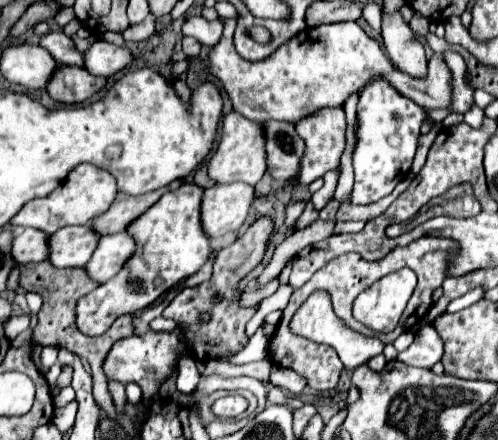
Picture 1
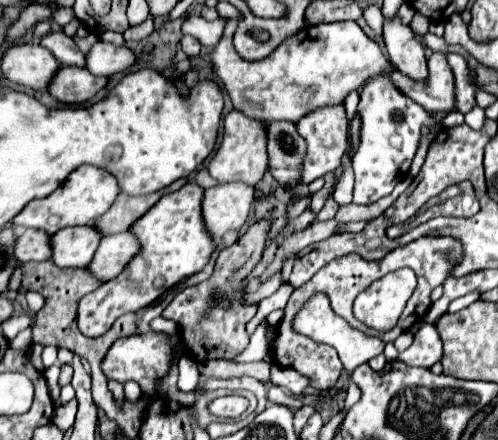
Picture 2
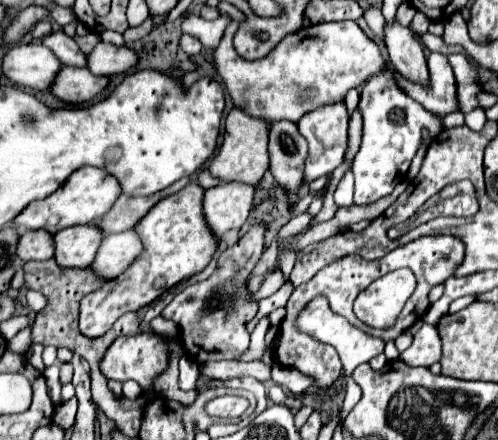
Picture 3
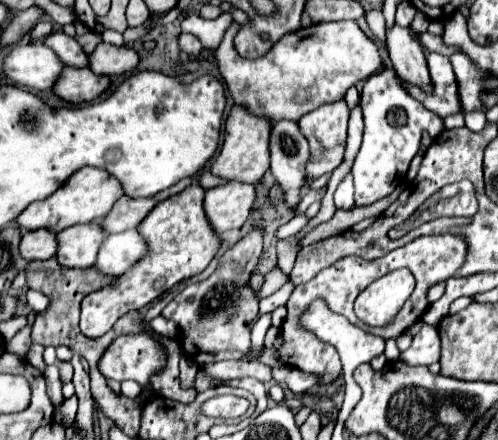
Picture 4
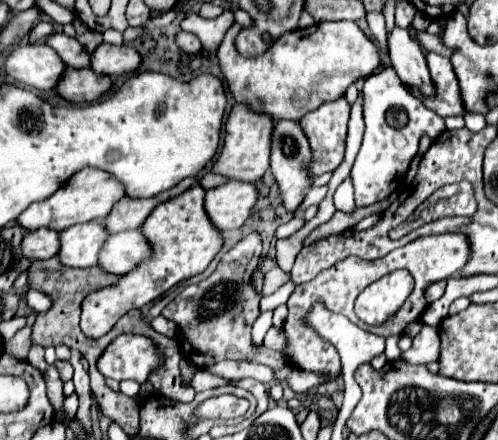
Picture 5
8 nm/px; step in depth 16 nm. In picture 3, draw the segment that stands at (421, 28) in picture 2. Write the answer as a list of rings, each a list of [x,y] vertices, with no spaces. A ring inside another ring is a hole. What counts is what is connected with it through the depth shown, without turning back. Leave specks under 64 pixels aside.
[[[416,12],[416,16],[414,16],[414,20],[412,20],[410,28],[414,30],[414,34],[424,34],[424,32],[428,30],[428,24],[430,24],[428,16],[424,16],[422,12]]]

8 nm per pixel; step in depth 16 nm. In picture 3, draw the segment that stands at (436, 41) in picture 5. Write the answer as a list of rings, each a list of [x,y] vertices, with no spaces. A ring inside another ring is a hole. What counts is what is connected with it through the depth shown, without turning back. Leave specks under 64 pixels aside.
[[[422,34],[420,40],[422,40],[422,44],[424,44],[430,52],[440,52],[440,54],[446,54],[446,56],[448,56],[448,54],[460,50],[460,48],[456,48],[456,46],[446,46],[444,40],[442,40],[440,36],[434,36],[434,34]]]

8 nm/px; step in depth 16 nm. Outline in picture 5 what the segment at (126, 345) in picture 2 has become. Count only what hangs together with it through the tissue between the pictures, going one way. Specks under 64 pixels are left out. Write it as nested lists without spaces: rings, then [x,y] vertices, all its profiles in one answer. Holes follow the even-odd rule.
[[[120,334],[102,352],[96,364],[98,372],[114,380],[136,380],[144,384],[152,368],[160,364],[160,356],[150,338],[138,334]]]

